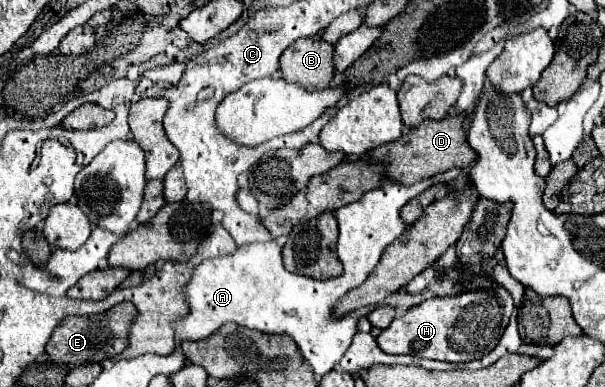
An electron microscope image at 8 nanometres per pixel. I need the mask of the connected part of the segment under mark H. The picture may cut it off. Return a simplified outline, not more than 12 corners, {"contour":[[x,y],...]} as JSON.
{"contour":[[503,287],[435,297],[377,337],[391,355],[473,361],[513,313]]}

